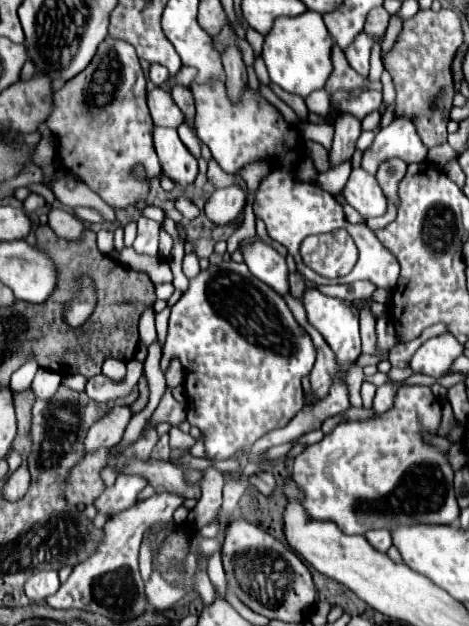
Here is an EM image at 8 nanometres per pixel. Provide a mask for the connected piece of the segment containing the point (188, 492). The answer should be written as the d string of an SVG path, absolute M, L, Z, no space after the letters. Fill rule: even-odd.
M131 461L123 473L143 473L157 493L173 491L183 499L201 497L201 489L195 483L187 483L187 479L183 479L183 471L167 461Z

